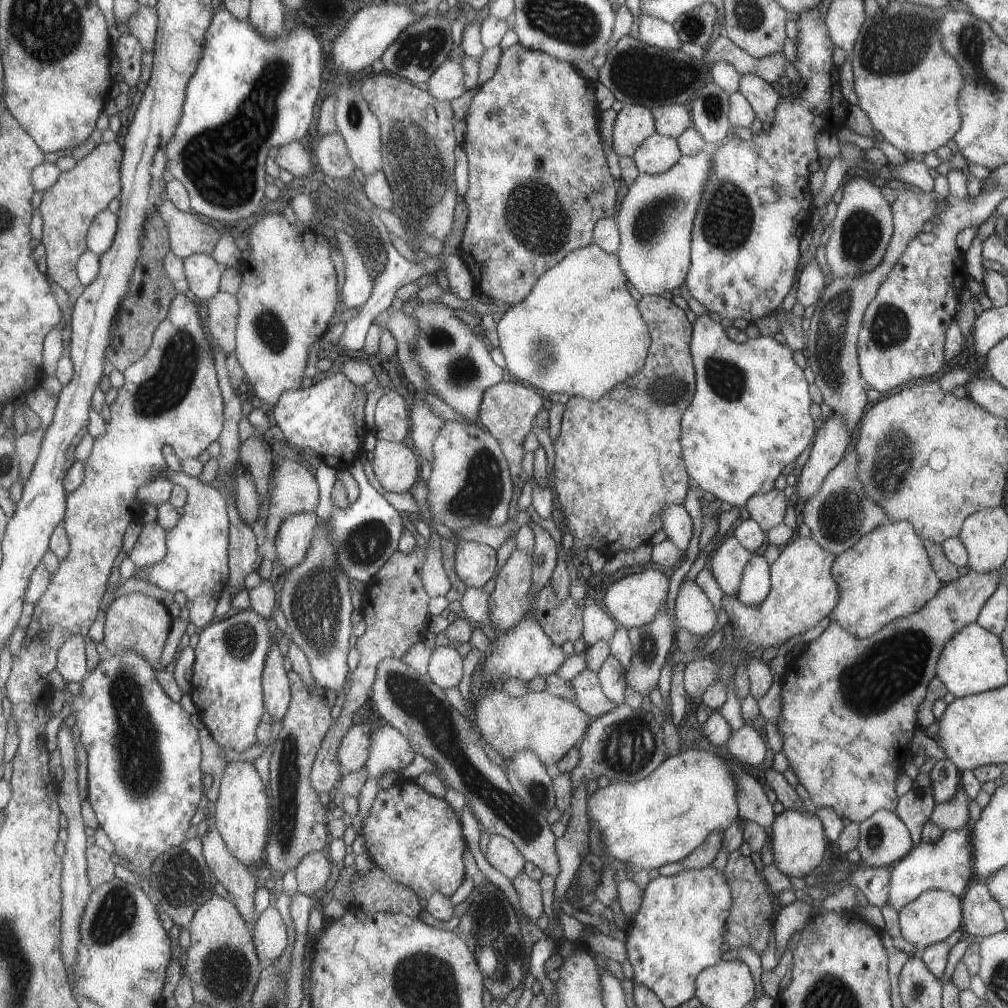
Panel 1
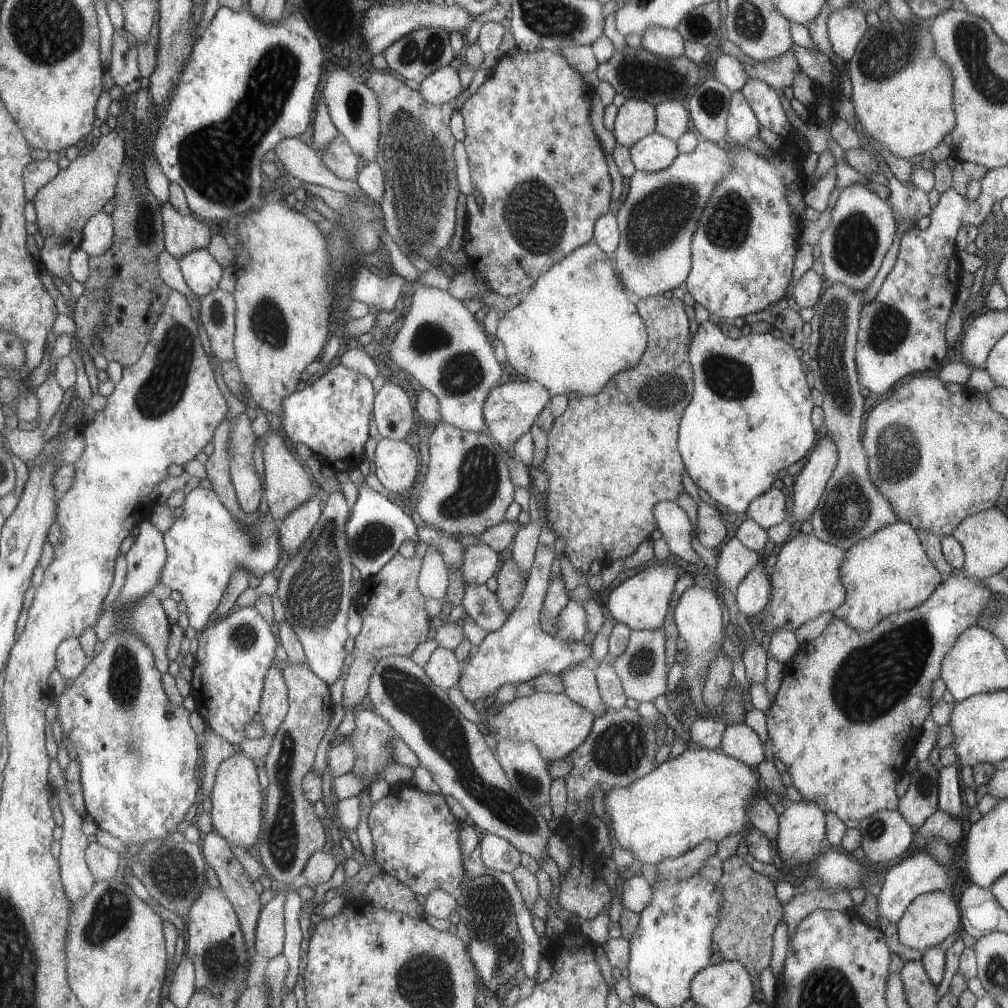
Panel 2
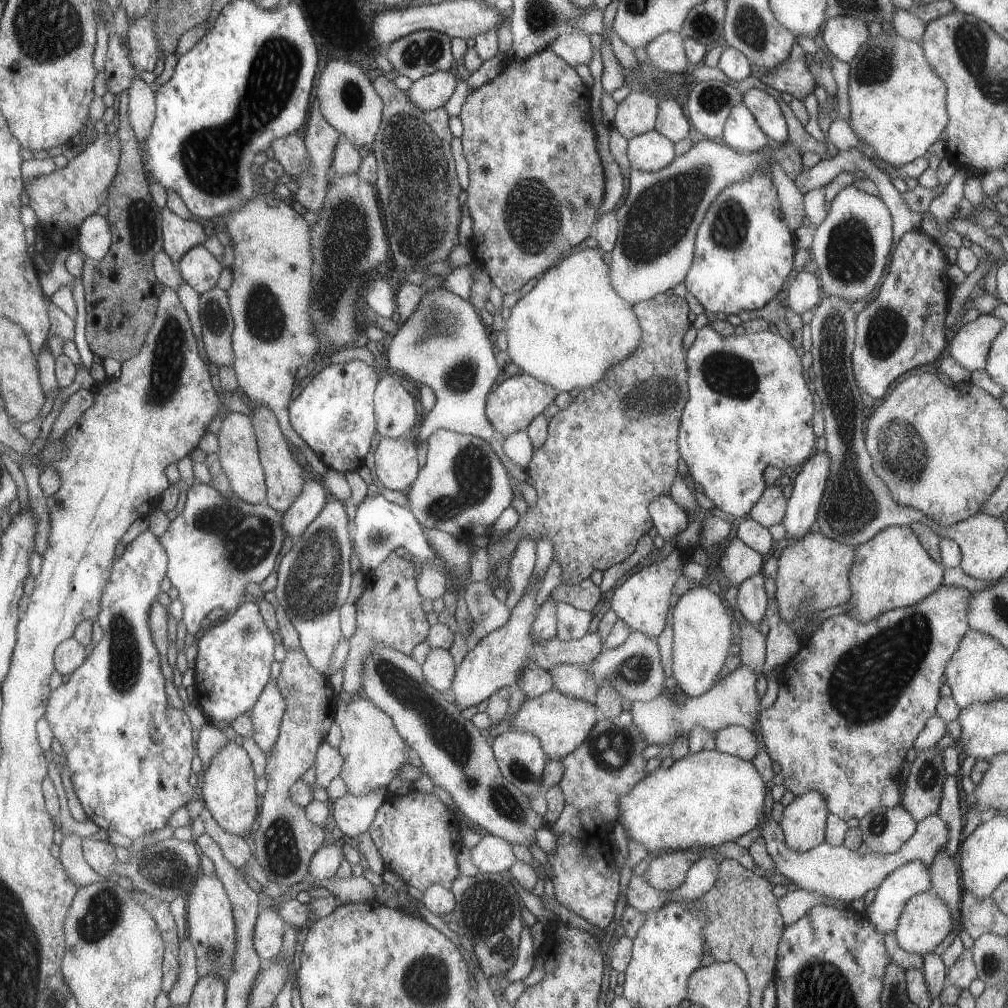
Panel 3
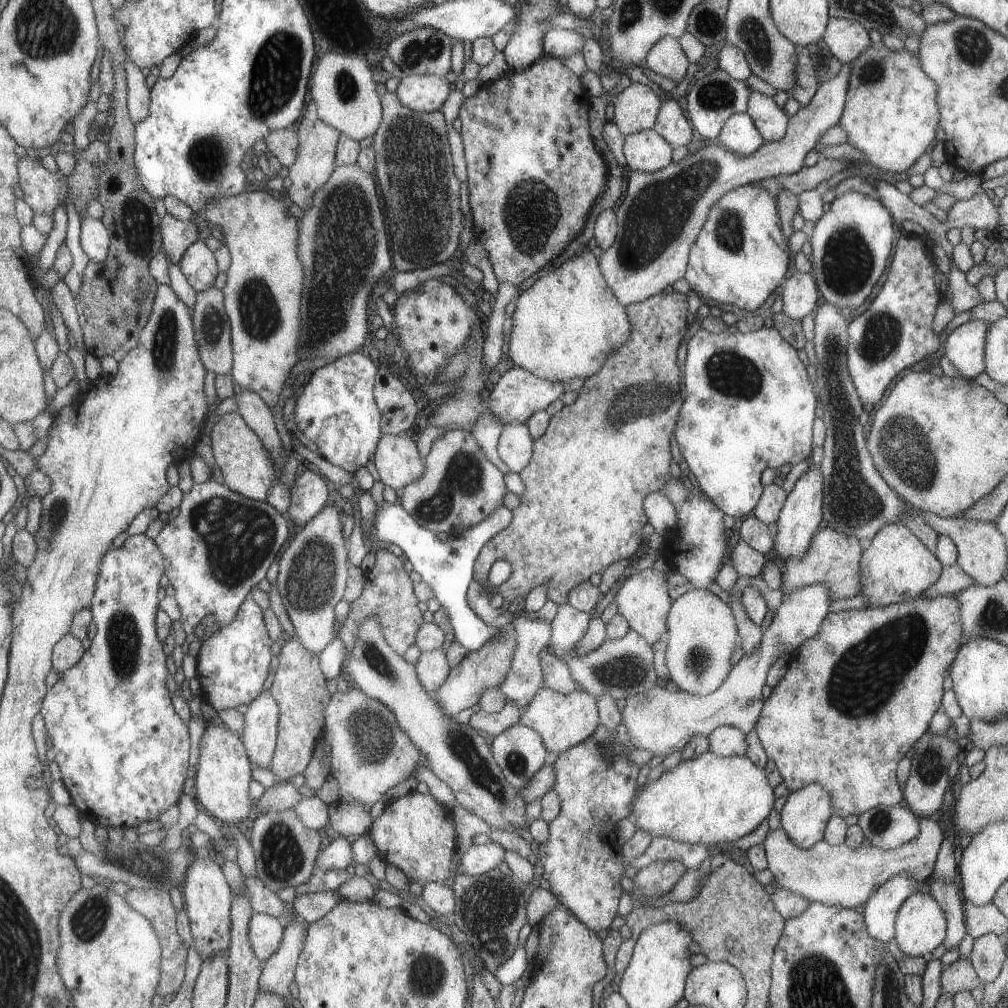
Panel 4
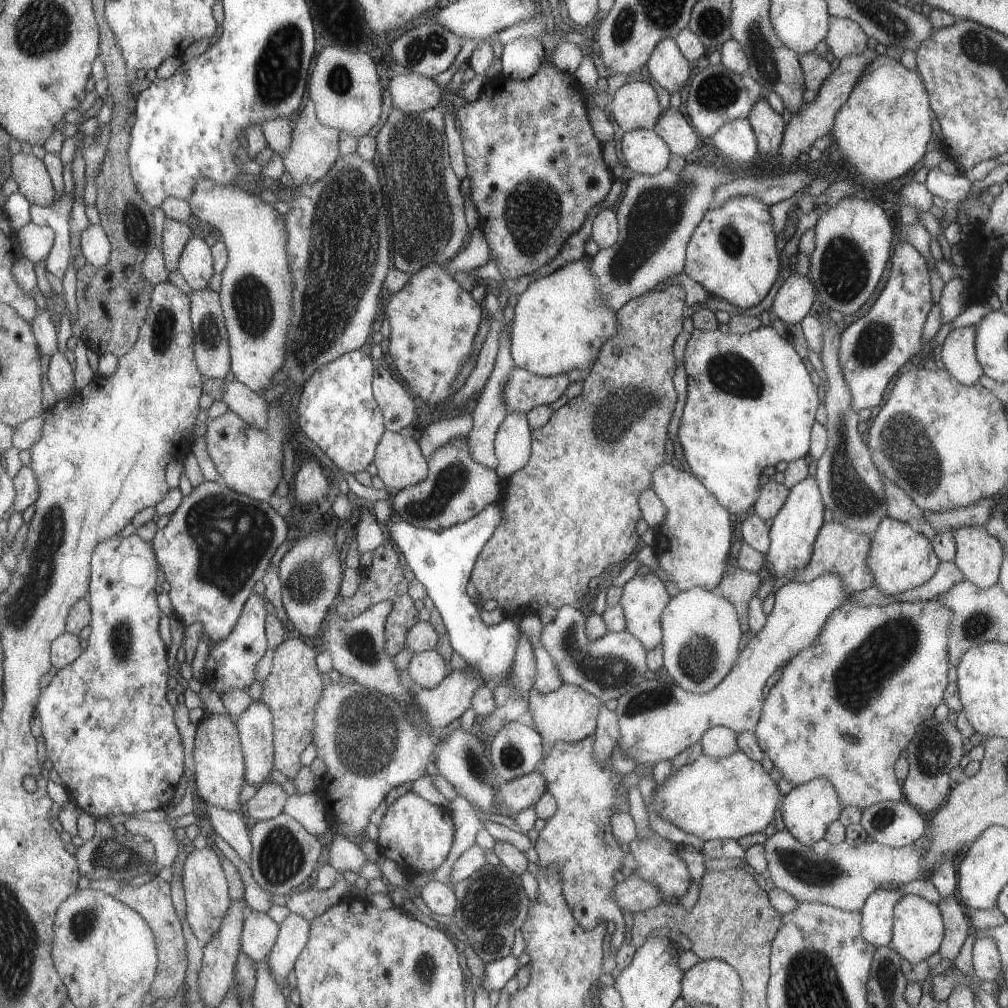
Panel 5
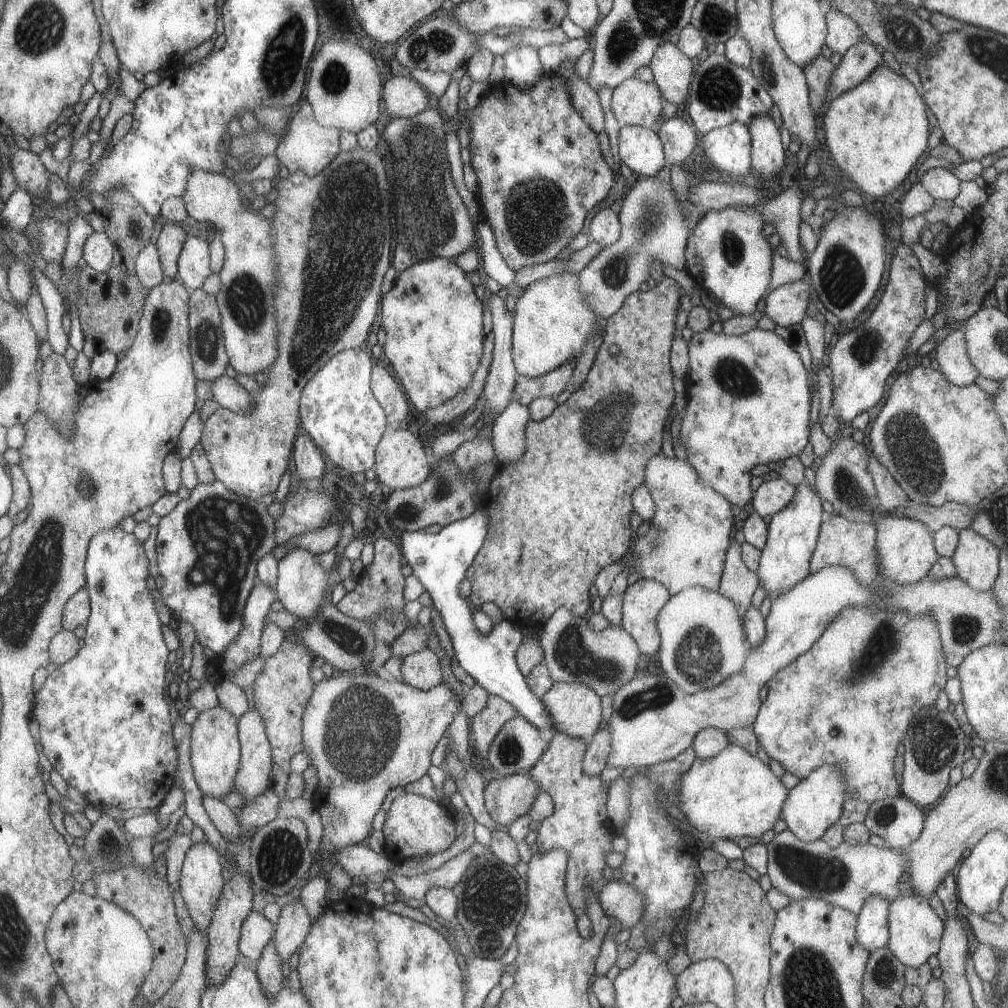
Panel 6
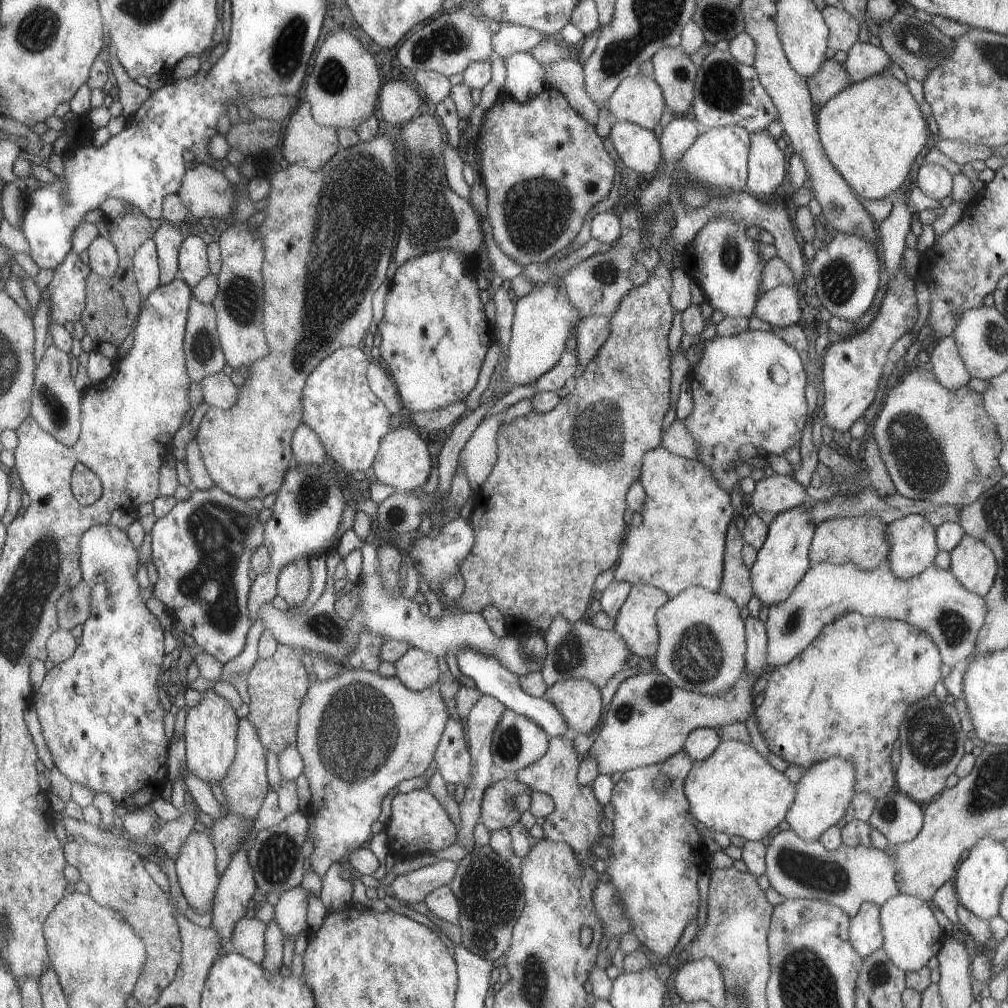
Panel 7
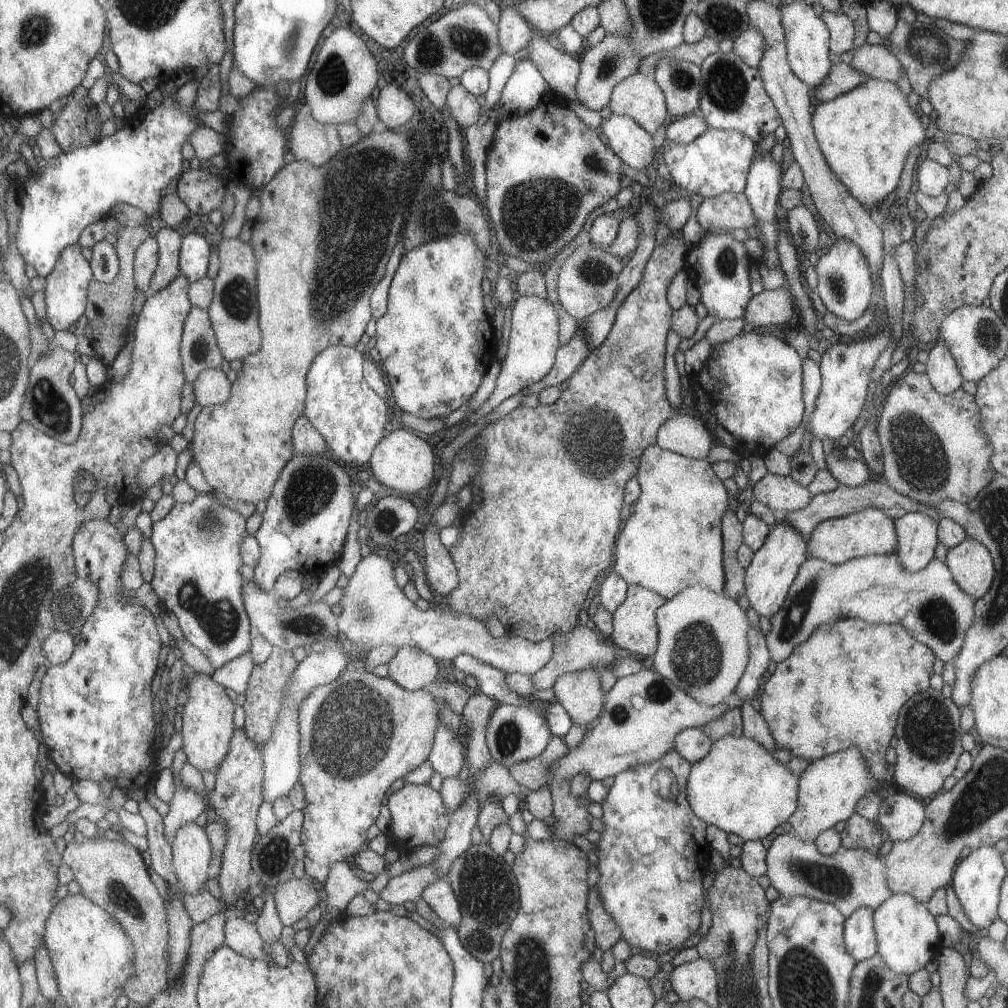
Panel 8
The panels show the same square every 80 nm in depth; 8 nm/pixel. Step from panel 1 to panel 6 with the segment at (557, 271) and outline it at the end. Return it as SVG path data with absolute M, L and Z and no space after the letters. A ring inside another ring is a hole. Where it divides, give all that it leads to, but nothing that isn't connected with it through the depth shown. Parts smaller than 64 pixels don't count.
M559 272L537 280L515 304L513 360L518 376L535 378L569 361L569 354L583 352L584 341L597 330L599 319L585 304L577 290L577 275Z

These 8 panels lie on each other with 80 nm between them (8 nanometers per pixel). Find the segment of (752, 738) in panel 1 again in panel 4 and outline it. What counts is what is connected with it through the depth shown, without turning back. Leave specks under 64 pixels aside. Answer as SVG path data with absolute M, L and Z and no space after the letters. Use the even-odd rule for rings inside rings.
M719 726L706 738L708 751L721 757L745 755L748 749L744 733L731 726Z

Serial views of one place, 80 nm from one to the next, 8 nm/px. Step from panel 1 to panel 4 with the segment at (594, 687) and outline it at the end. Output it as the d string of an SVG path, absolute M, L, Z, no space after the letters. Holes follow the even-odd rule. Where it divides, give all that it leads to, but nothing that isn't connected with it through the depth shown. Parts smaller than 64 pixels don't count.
M543 651L538 653L538 658L541 676L543 676L543 689L567 694L567 692L579 688L569 676L569 670L567 670L565 662L560 658Z

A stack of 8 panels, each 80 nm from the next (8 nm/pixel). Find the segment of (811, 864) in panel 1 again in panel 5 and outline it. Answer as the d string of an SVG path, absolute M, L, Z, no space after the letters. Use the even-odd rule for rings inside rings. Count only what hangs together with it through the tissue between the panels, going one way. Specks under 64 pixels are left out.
M817 776L804 784L795 786L781 800L781 818L785 829L800 844L809 846L817 840L824 839L825 830L833 820L840 816L841 804L833 784L823 776Z

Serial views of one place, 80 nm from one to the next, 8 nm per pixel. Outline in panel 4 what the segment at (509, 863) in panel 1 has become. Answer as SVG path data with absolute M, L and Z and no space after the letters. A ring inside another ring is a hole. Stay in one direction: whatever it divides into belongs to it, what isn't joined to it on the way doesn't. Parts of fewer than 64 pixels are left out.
M497 841L489 844L473 844L463 856L461 866L464 875L481 875L489 870L497 869L501 862L505 863L505 848Z

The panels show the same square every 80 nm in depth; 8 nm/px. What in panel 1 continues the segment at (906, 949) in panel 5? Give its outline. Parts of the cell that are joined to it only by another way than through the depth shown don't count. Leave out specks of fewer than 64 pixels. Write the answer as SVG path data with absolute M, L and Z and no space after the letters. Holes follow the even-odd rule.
M941 889L926 890L898 910L901 936L913 946L924 946L924 948L943 941L955 928L959 928L959 924L962 924L961 909L962 904L959 904L959 898L955 898L951 892Z

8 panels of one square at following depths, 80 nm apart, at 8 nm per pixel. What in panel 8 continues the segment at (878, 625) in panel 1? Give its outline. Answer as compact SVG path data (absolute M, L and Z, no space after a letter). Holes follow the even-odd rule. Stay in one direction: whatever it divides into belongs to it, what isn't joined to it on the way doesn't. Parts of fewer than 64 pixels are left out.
M907 512L894 521L897 559L905 570L916 572L929 565L938 543L938 523L921 512Z

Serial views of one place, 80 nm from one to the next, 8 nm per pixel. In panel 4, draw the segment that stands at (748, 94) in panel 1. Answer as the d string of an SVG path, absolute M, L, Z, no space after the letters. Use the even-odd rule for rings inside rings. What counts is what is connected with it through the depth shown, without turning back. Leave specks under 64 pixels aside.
M752 92L745 112L765 142L779 141L785 135L788 118L784 110L777 107L771 96Z

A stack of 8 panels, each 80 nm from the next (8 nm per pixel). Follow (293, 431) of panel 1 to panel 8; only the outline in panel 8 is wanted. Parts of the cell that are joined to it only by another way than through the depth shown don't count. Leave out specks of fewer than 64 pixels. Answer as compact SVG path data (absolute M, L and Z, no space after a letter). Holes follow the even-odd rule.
M334 345L316 359L308 375L308 398L306 402L307 416L317 430L327 440L329 452L353 471L363 469L367 462L372 461L373 454L385 436L385 426L390 421L391 413L395 409L382 398L382 393L374 391L364 376L365 356L360 346L349 347Z

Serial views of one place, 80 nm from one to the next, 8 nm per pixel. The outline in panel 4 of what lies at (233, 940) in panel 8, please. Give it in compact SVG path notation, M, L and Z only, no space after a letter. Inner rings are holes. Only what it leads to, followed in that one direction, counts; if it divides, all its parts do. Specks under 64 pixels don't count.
M254 914L249 922L249 942L257 958L265 963L277 953L283 942L285 926L269 914Z

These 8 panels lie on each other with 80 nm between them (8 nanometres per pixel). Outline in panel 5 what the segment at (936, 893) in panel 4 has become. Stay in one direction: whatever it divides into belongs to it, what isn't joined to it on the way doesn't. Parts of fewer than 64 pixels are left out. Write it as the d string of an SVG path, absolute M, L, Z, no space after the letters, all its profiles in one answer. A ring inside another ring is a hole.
M949 896L947 900L941 898L937 907L940 910L940 914L943 916L944 924L944 939L940 943L938 954L941 960L951 960L951 966L953 968L953 962L965 942L967 937L967 915L966 909L961 905L959 900L954 896Z

